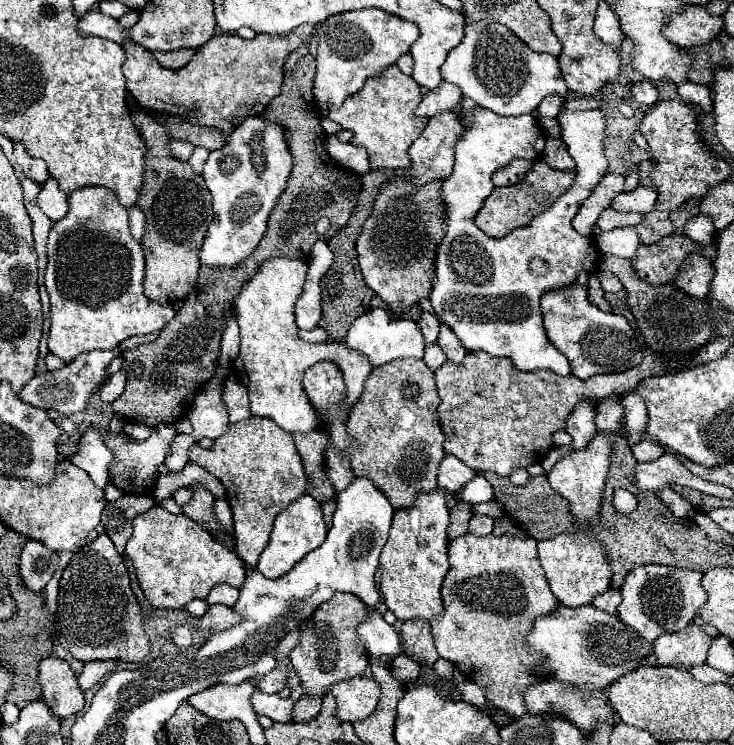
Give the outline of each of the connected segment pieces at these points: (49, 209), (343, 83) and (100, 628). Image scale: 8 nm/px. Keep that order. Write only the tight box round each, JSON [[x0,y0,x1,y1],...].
[[37,178,69,222],[313,8,419,116],[55,534,149,662]]

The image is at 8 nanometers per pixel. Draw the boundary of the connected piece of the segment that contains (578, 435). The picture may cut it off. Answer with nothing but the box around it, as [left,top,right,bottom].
[565,401,595,450]

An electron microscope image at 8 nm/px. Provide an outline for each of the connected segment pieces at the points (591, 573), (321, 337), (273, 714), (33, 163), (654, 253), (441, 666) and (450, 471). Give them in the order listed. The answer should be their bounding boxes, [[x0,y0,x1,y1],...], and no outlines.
[[537,532,611,608],[299,328,329,342],[251,690,295,722],[15,142,49,184],[633,234,717,286],[433,658,455,678],[437,454,475,494]]

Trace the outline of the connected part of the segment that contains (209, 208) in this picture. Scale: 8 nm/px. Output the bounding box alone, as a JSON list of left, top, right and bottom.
[131,110,213,302]

